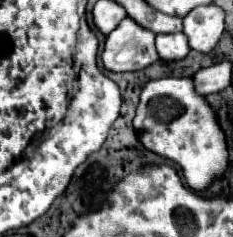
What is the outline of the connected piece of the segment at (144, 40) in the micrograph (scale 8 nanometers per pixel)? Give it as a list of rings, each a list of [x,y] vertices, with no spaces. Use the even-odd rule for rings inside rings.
[[[130,17],[106,37],[102,51],[104,67],[110,71],[140,71],[154,61],[158,61],[158,51],[154,45],[154,33],[142,29]]]

